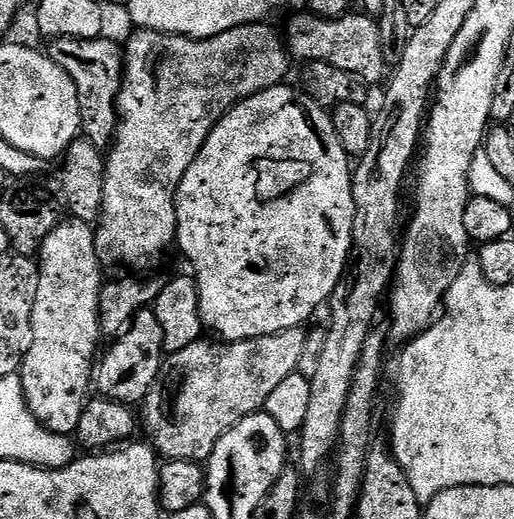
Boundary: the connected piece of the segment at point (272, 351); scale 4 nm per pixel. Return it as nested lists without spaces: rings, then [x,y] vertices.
[[[300,327],[298,329],[286,329],[285,331],[277,331],[273,335],[261,335],[257,339],[245,339],[244,341],[229,341],[226,343],[220,343],[218,340],[200,339],[189,343],[189,347],[185,347],[181,351],[170,354],[166,358],[166,372],[160,376],[159,380],[155,382],[154,389],[147,397],[147,400],[142,402],[141,410],[143,409],[143,417],[141,413],[141,429],[147,432],[146,440],[149,442],[152,449],[160,458],[169,461],[198,461],[200,463],[206,463],[207,460],[213,455],[213,447],[217,447],[217,443],[221,439],[221,435],[225,435],[233,427],[237,427],[237,423],[241,423],[241,419],[245,419],[249,415],[260,412],[265,403],[265,399],[269,399],[269,394],[273,392],[280,383],[284,381],[289,375],[298,373],[298,364],[301,363],[301,357],[303,356],[306,345],[309,342],[309,336],[307,336],[308,330]]]

